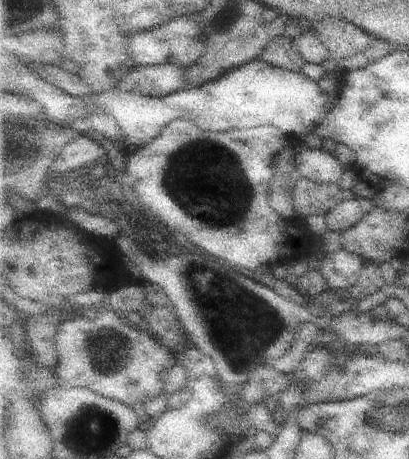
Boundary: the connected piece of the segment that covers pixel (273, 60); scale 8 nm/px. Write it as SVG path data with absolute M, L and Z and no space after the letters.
M286 34L274 37L272 42L264 47L259 58L275 67L295 73L304 70L307 64L296 46L295 39Z

